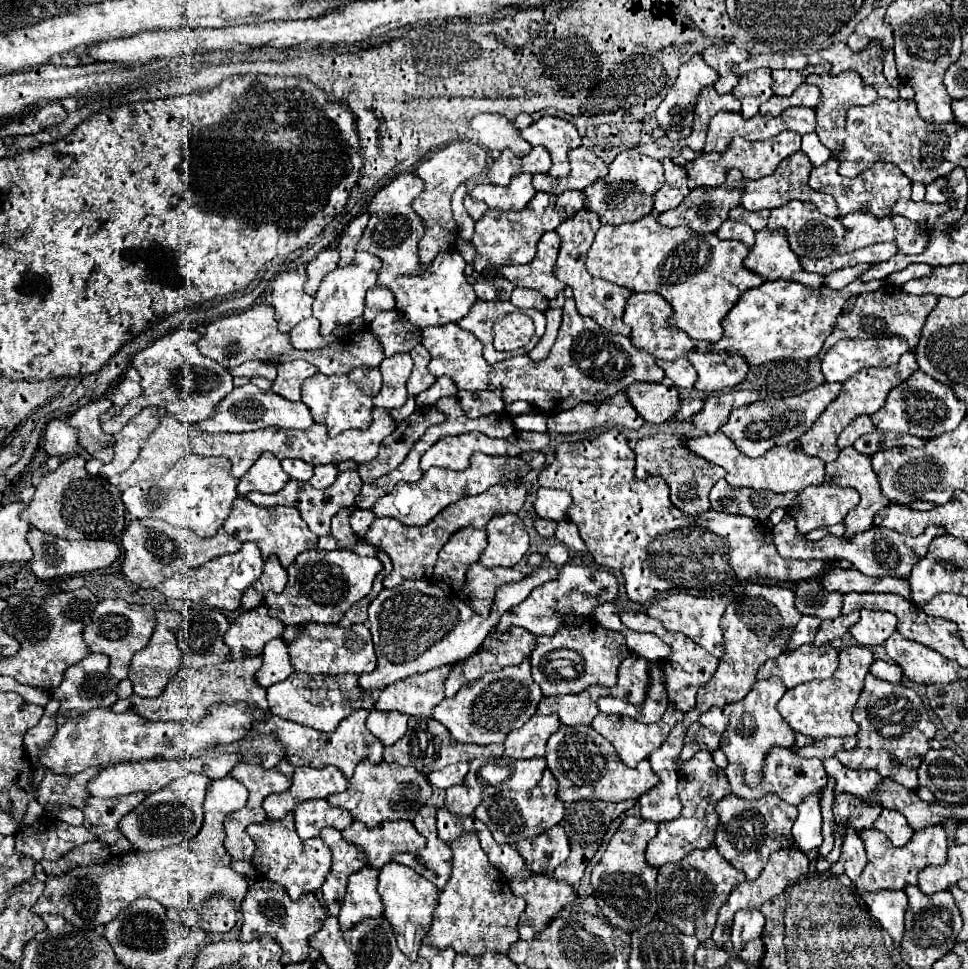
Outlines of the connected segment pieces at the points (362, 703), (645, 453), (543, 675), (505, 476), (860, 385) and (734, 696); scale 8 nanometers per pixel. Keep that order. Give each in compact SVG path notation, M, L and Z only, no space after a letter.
M294 673L286 681L276 683L268 689L268 711L280 719L294 721L298 725L318 729L318 731L334 731L338 723L348 717L356 709L372 709L374 695L370 691L362 691L358 685L358 675L304 675Z
M658 433L652 437L644 437L638 441L636 449L636 477L646 479L648 475L660 475L670 487L670 501L674 507L678 507L686 515L700 515L710 509L708 493L712 485L726 475L726 471L718 465L712 465L698 455L692 455L682 443L680 435L668 435Z
M588 621L582 627L558 627L554 635L540 635L536 651L530 655L534 681L540 685L544 695L580 693L590 685L612 687L618 677L620 663L630 655L624 637L618 631L606 629L596 621Z
M474 453L470 467L464 471L448 471L442 467L432 467L424 473L424 477L418 483L396 483L396 487L390 493L386 493L384 497L380 497L370 511L376 517L394 517L394 519L402 521L404 525L426 525L432 517L436 517L450 503L454 503L466 495L480 495L496 483L524 477L530 471L532 471L532 467L520 455L490 457L484 453Z
M908 351L908 355L900 357L900 361L892 367L868 367L868 369L862 369L858 371L856 375L852 375L844 385L842 385L842 391L840 395L824 409L824 413L816 419L816 423L800 437L800 445L802 449L806 451L806 455L814 455L814 457L820 457L822 461L834 461L840 453L840 449L836 447L836 439L838 435L842 433L842 429L858 415L866 413L866 415L872 415L876 413L882 405L884 405L884 399L888 395L888 391L892 387L896 387L898 383L902 383L906 377L910 377L918 367L916 367L916 357L912 355L912 351Z
M748 583L742 595L728 603L722 617L726 651L718 663L718 671L714 673L714 677L704 685L704 689L698 691L696 709L700 713L708 711L714 705L724 707L732 701L740 701L742 697L746 697L746 693L752 689L752 683L756 681L758 667L766 659L778 657L784 651L794 625L802 617L794 607L794 599L794 593L786 587Z

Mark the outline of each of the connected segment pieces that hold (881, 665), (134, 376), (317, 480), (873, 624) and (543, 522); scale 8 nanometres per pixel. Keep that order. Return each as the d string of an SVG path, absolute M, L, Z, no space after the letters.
M874 661L870 665L870 673L878 679L884 679L884 681L890 681L890 683L900 683L902 679L902 671L896 663L886 663L886 661Z
M132 367L132 369L126 373L126 377L120 381L120 385L116 387L116 391L114 391L114 395L112 395L112 407L102 415L102 421L118 415L120 409L122 409L130 399L134 399L134 397L138 397L138 395L142 395L140 375L138 375L138 371Z
M328 463L328 465L316 465L316 471L310 479L310 485L314 489L326 489L334 483L334 479L338 477L338 469L334 463Z
M860 611L860 621L850 627L850 635L862 647L882 645L896 631L896 615L882 611Z
M536 519L534 521L534 527L536 531L546 537L546 539L552 539L554 537L554 531L556 531L556 523L554 521L548 521L548 519Z

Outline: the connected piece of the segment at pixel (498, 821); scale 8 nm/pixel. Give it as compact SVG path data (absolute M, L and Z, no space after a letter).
M546 769L540 783L526 793L518 791L500 791L490 797L484 797L482 803L476 807L474 817L486 823L496 843L518 843L520 839L532 839L550 827L558 825L564 817L564 803L556 799L556 779Z

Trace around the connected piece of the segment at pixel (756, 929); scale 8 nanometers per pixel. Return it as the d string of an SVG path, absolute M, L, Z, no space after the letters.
M740 909L734 915L732 923L732 943L734 943L734 953L738 953L748 939L756 939L762 935L764 927L764 915L758 909Z

